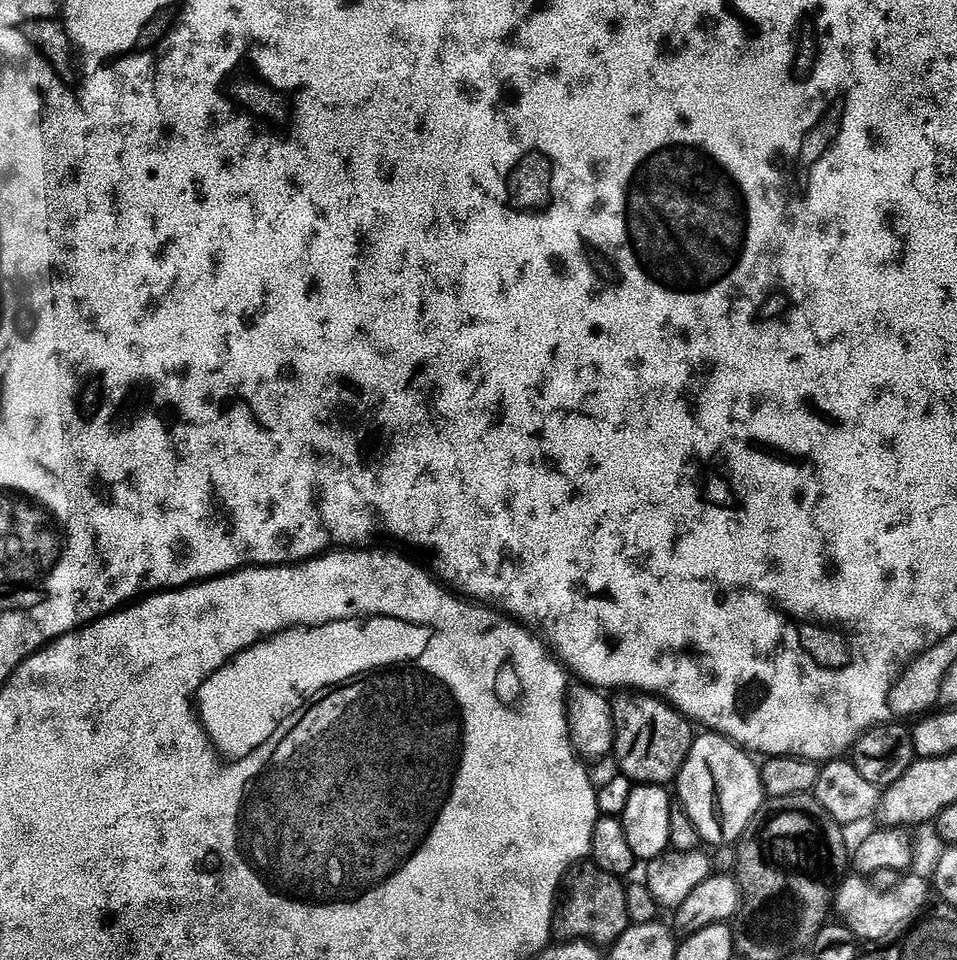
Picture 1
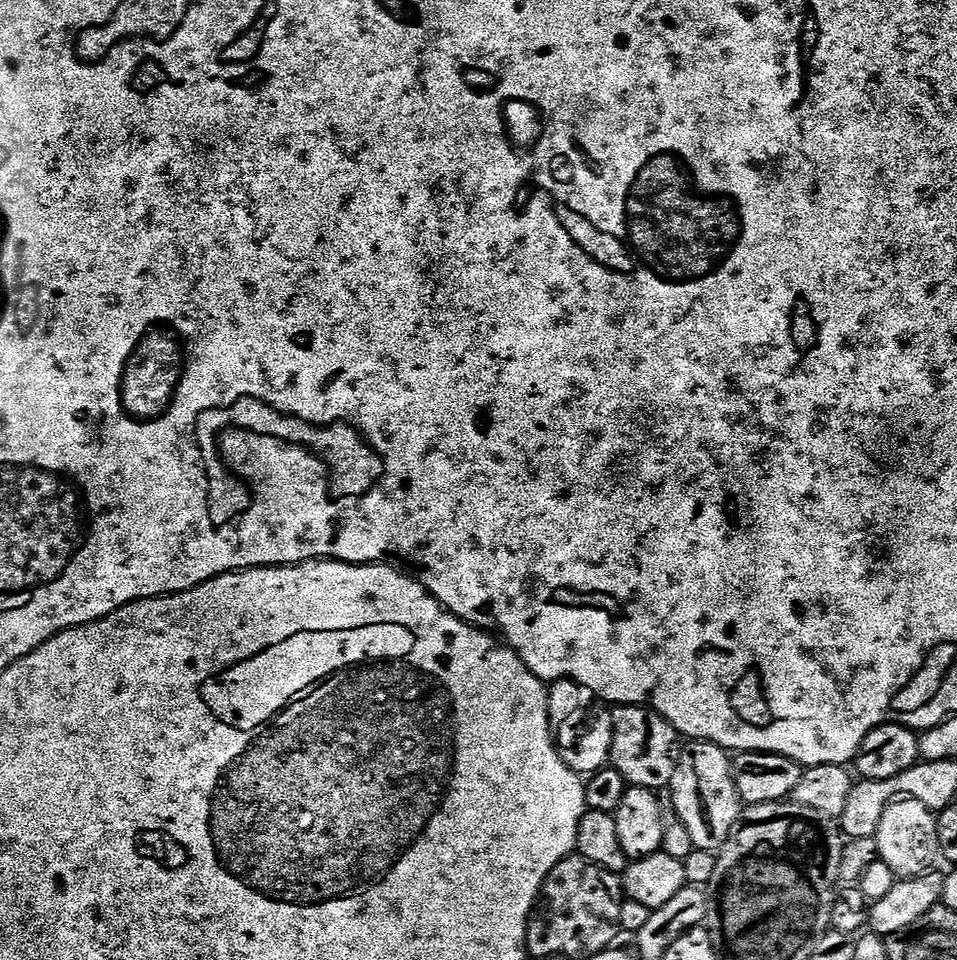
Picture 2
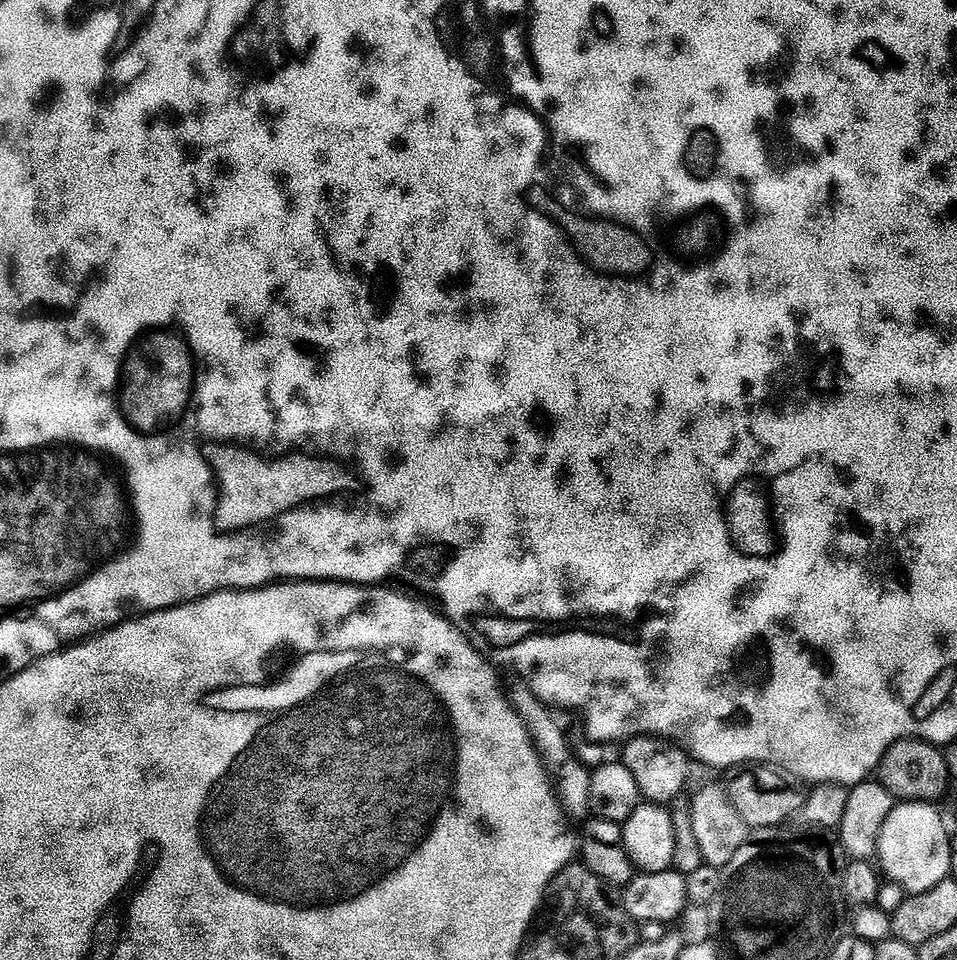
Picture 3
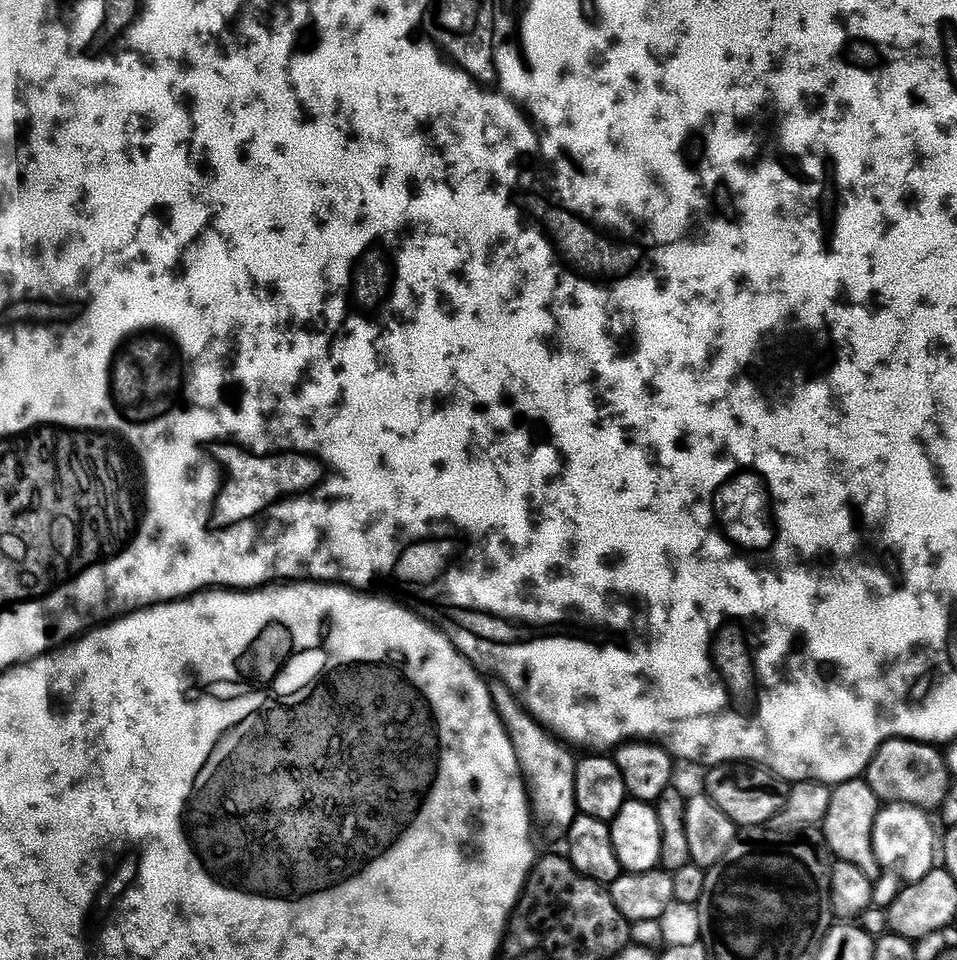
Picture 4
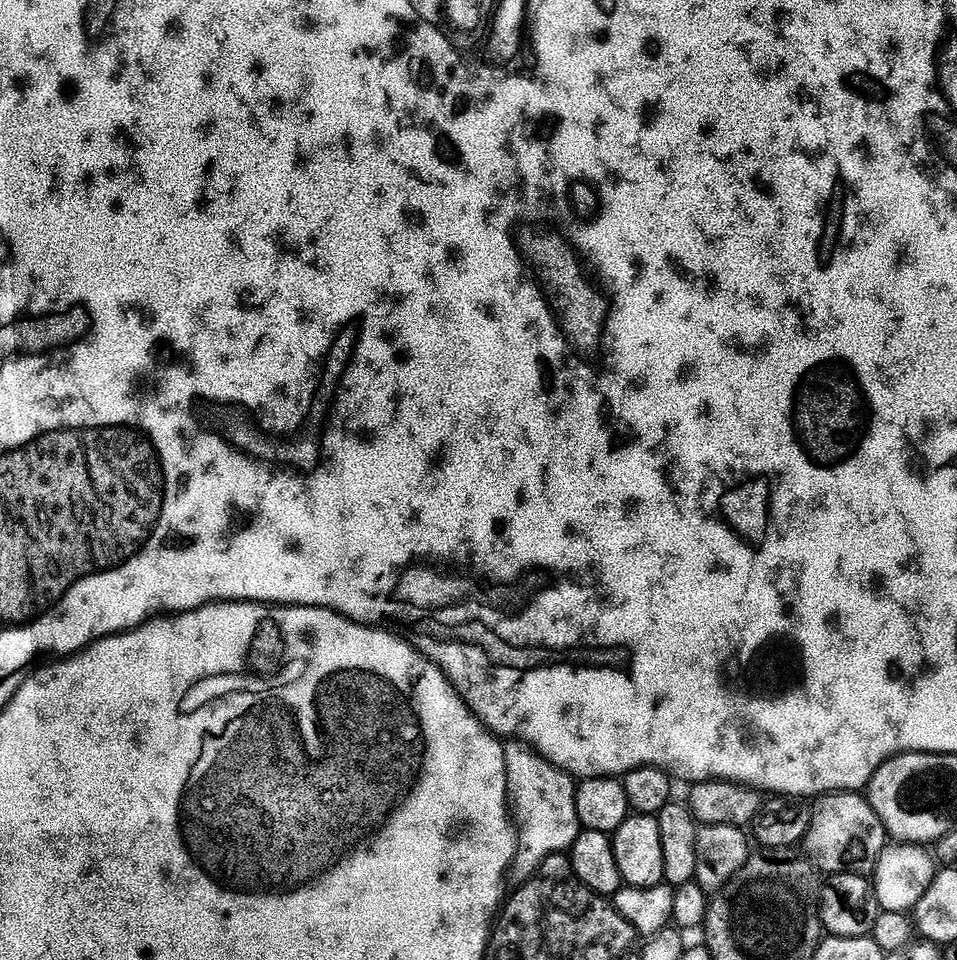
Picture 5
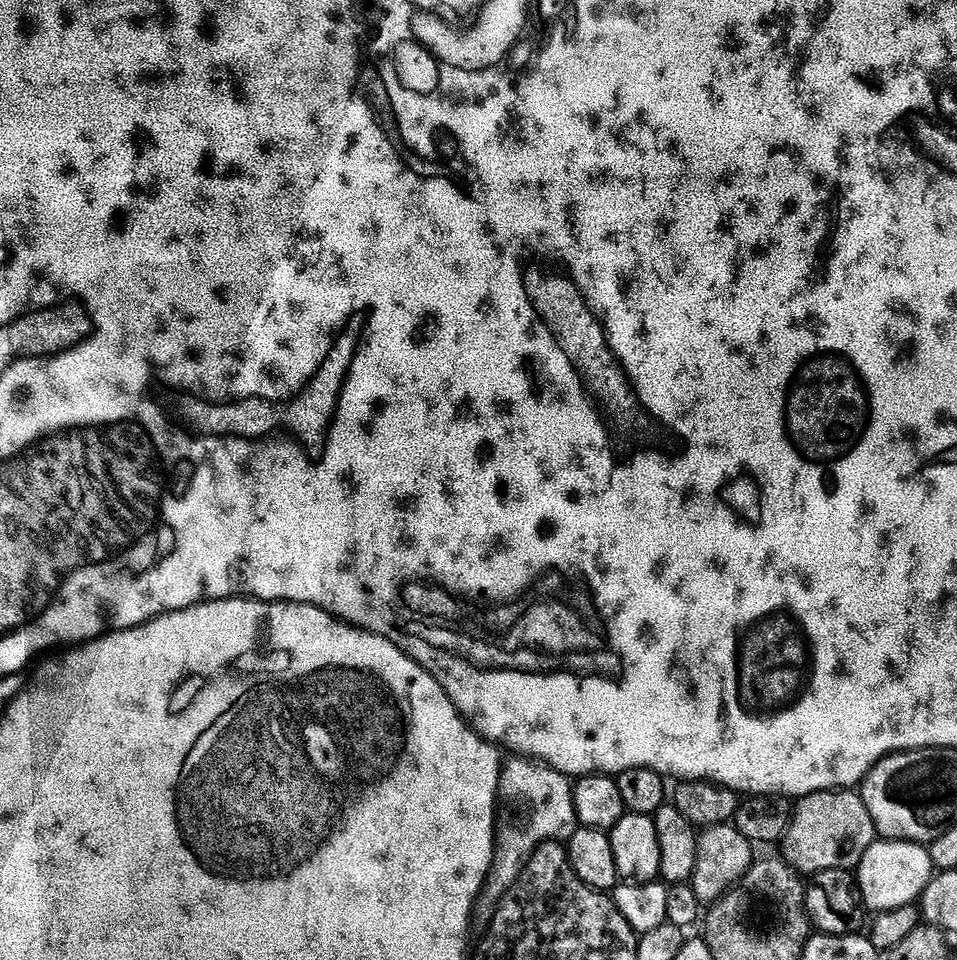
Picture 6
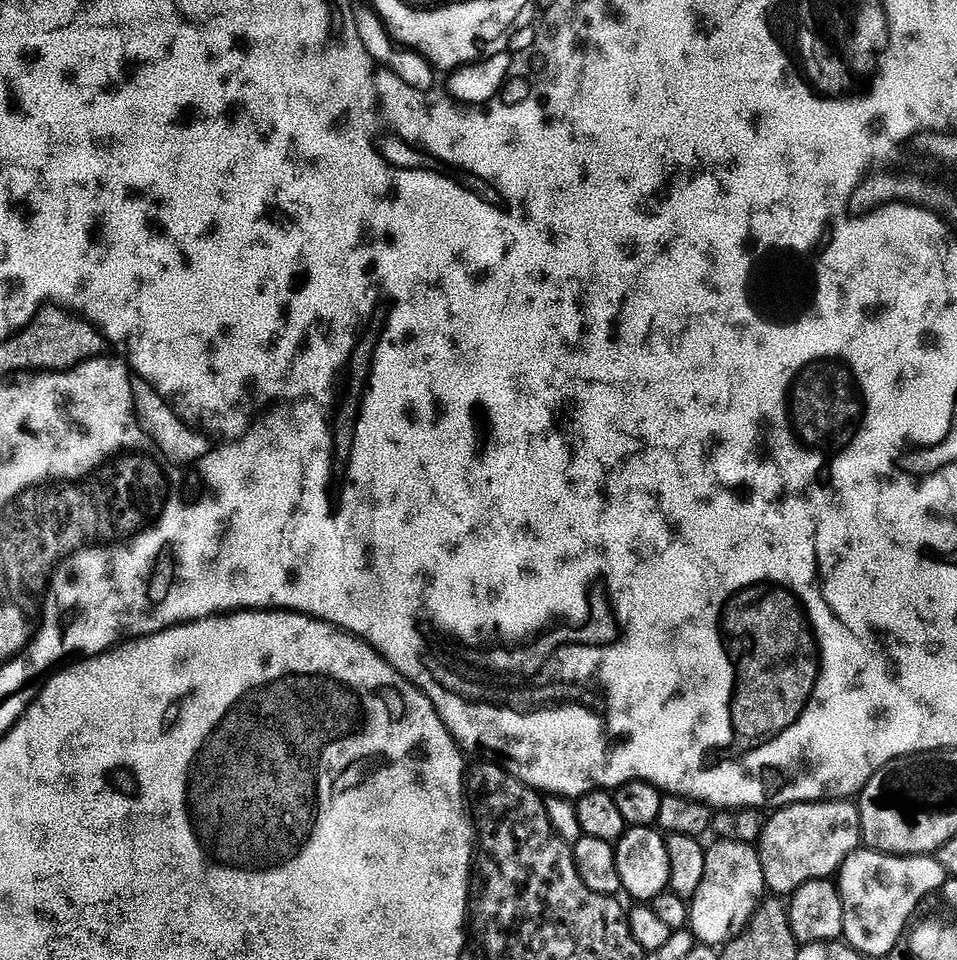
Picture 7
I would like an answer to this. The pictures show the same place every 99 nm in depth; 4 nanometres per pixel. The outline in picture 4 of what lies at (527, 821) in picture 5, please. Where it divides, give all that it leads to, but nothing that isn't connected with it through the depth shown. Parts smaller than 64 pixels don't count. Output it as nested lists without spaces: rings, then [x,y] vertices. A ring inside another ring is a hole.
[[[501,680],[489,681],[492,701],[495,710],[502,718],[511,744],[518,754],[521,771],[525,777],[530,795],[530,806],[540,825],[546,824],[554,833],[565,835],[574,825],[578,817],[576,805],[576,765],[577,759],[563,743],[560,743],[543,725],[537,723],[520,700]]]

